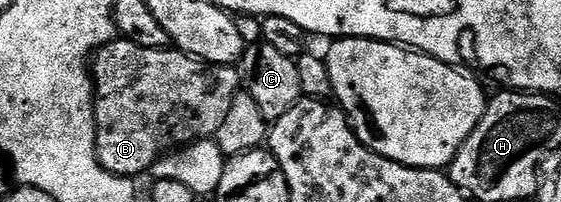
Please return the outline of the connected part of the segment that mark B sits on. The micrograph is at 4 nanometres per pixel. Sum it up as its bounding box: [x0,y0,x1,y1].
[93,40,241,178]

